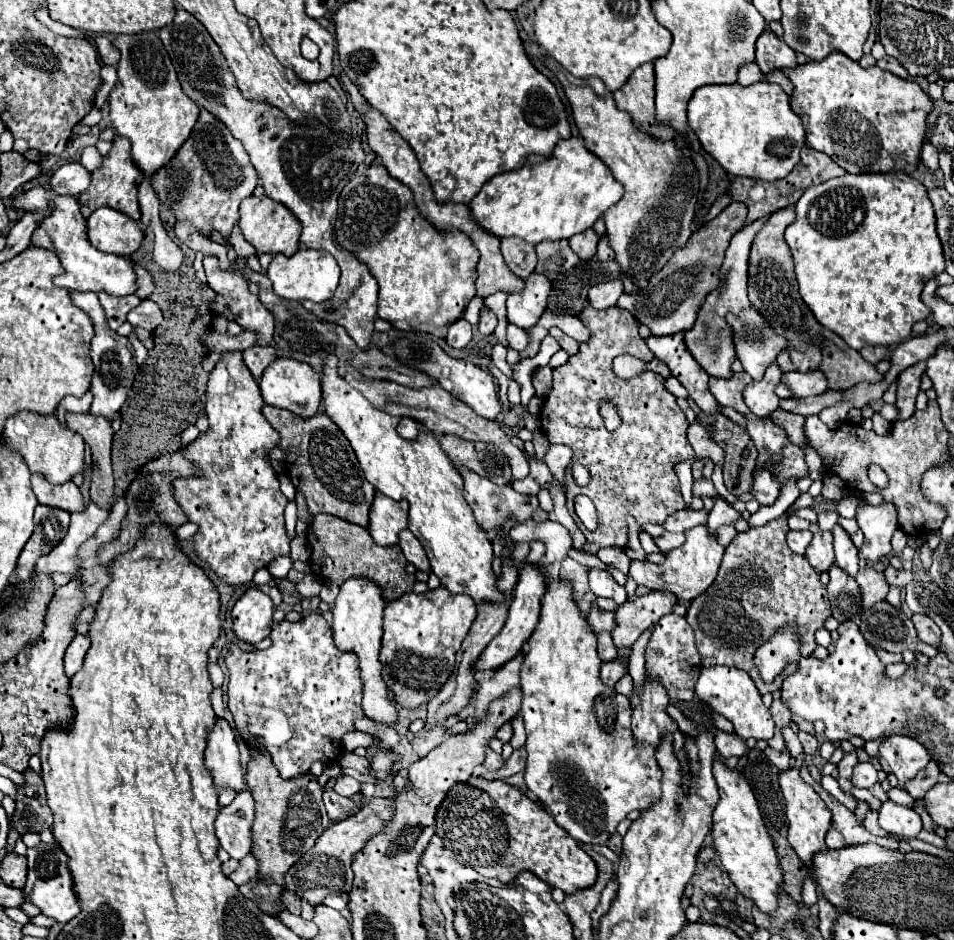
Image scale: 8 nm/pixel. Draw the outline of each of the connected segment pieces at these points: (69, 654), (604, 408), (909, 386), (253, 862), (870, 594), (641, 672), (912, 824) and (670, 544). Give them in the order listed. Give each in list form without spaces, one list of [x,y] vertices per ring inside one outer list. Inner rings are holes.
[[[77,634],[65,652],[65,674],[69,678],[83,666],[83,658],[87,650],[89,650],[89,638],[83,634]]]
[[[601,400],[599,402],[599,412],[601,412],[603,420],[605,420],[607,430],[613,432],[613,430],[617,430],[621,426],[621,416],[617,412],[617,406],[611,400]]]
[[[917,362],[915,366],[909,366],[907,370],[903,370],[903,374],[899,374],[899,388],[897,388],[897,408],[899,408],[899,416],[897,418],[909,418],[915,412],[915,398],[917,392],[921,390],[921,374],[925,372],[927,364],[925,362]]]
[[[247,854],[243,860],[241,860],[241,866],[237,868],[239,872],[233,872],[231,874],[231,880],[237,884],[237,886],[243,886],[247,882],[251,882],[257,874],[259,874],[259,860],[255,854]]]
[[[867,568],[867,570],[861,570],[855,580],[861,588],[861,612],[871,608],[875,602],[885,600],[887,592],[889,592],[889,586],[887,586],[881,572],[875,572],[875,570]]]
[[[649,628],[633,646],[633,654],[629,658],[629,674],[633,678],[633,686],[635,686],[635,692],[639,694],[645,686],[645,656],[643,656],[643,650],[645,650],[645,644],[649,640],[649,634],[653,632],[653,628]]]
[[[891,800],[883,802],[883,806],[881,806],[879,824],[889,834],[895,834],[895,836],[905,838],[905,840],[917,838],[917,834],[923,830],[921,816],[915,810],[911,810],[907,806],[899,806]]]
[[[685,532],[679,534],[663,534],[659,538],[655,538],[655,544],[659,546],[661,552],[669,552],[673,548],[679,548],[685,542]]]

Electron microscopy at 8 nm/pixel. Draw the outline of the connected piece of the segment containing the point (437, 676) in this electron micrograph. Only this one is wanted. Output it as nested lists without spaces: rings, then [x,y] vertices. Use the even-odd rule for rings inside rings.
[[[445,586],[427,590],[425,594],[407,592],[401,598],[387,602],[379,658],[383,664],[383,682],[399,706],[407,710],[419,708],[443,688],[455,668],[455,654],[475,616],[477,606],[473,598],[467,594],[451,594]]]

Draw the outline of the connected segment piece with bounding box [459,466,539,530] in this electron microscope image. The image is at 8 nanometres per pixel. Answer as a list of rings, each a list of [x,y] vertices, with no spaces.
[[[459,466],[459,472],[465,480],[465,490],[463,490],[463,496],[465,500],[469,502],[469,506],[473,508],[475,512],[475,520],[479,522],[481,528],[485,530],[493,530],[493,528],[501,528],[503,526],[503,520],[507,518],[515,518],[517,522],[525,522],[531,518],[531,514],[537,510],[539,502],[537,502],[537,496],[523,496],[519,492],[515,492],[511,486],[497,486],[493,484],[491,480],[475,474],[473,470],[469,468],[463,468]]]

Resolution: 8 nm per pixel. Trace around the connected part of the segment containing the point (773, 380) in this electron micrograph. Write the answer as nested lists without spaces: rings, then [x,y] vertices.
[[[773,362],[763,380],[761,382],[751,382],[745,392],[743,392],[743,398],[745,398],[745,404],[749,406],[749,410],[757,416],[769,416],[773,410],[777,410],[779,406],[779,396],[775,394],[775,386],[779,386],[781,382],[781,376],[783,376],[783,370],[779,368],[777,362]]]

